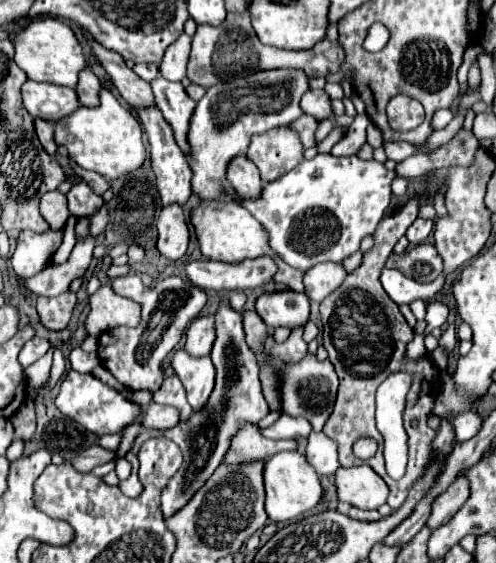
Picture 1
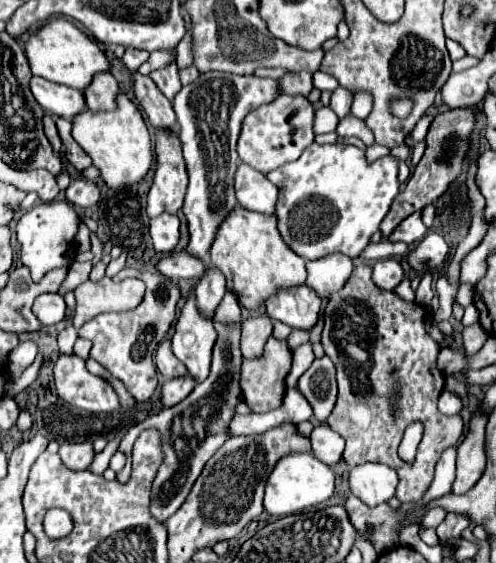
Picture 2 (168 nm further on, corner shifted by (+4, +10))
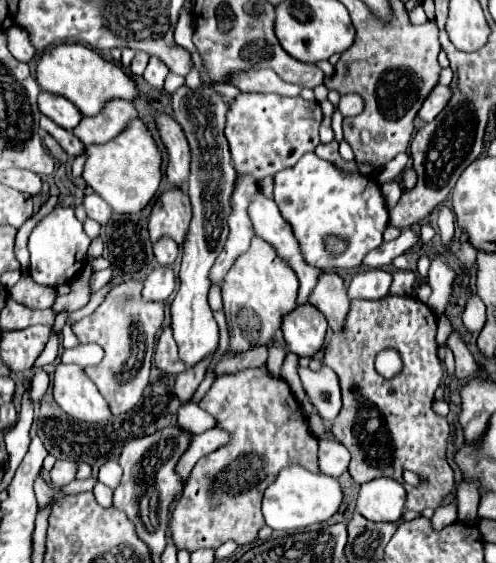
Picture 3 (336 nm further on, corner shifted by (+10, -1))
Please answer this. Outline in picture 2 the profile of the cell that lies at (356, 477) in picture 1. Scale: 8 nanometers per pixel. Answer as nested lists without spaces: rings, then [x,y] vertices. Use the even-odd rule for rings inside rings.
[[[363,463],[349,469],[347,481],[351,493],[367,505],[379,505],[391,499],[399,483],[397,473],[391,467],[379,463]]]

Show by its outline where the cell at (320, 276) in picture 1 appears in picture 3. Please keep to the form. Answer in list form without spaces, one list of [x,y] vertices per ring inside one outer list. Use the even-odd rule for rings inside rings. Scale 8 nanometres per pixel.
[[[325,272],[325,276],[321,276],[321,280],[311,296],[311,304],[325,314],[329,328],[333,332],[343,330],[345,316],[349,312],[349,302],[351,300],[347,298],[347,290],[343,286],[343,280],[335,272]]]

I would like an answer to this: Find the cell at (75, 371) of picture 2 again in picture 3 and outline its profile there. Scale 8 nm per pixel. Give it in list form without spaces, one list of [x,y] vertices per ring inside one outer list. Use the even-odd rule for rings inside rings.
[[[57,364],[53,374],[53,396],[55,402],[75,420],[95,424],[111,420],[105,398],[97,392],[97,386],[81,366]]]

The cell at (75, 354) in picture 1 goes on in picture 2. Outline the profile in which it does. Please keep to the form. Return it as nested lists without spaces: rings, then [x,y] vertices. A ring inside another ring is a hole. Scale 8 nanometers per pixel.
[[[73,325],[65,327],[61,333],[59,333],[59,351],[63,355],[73,355],[73,345],[77,341],[77,329]]]

